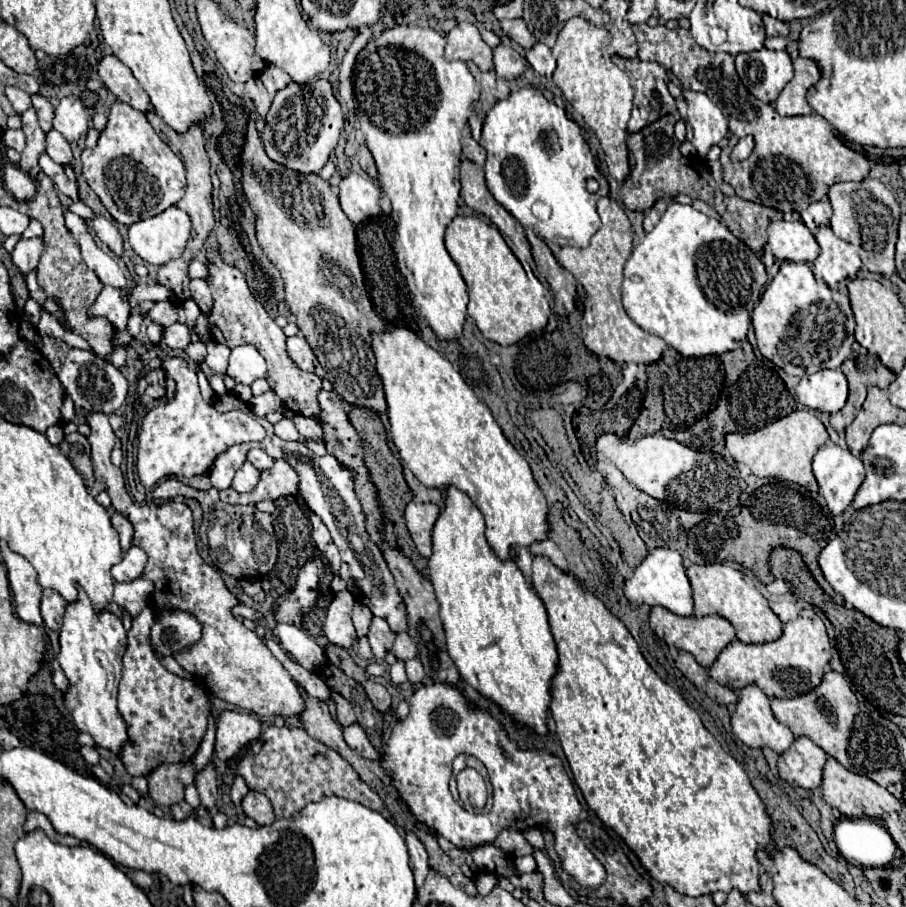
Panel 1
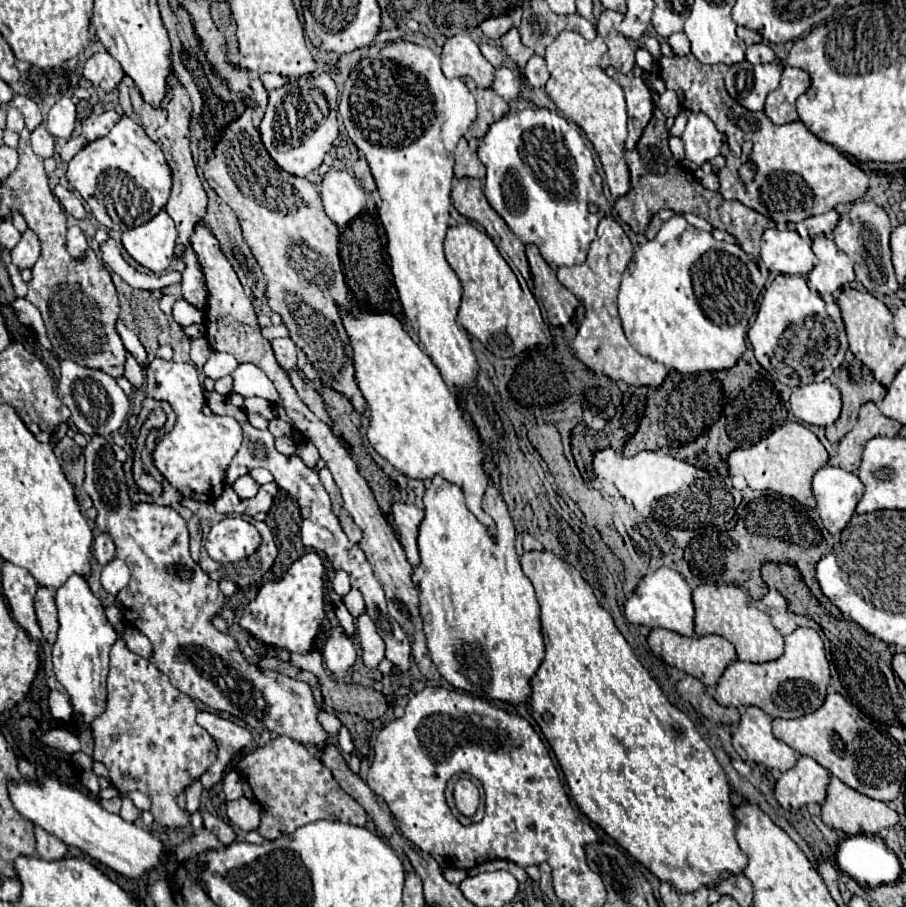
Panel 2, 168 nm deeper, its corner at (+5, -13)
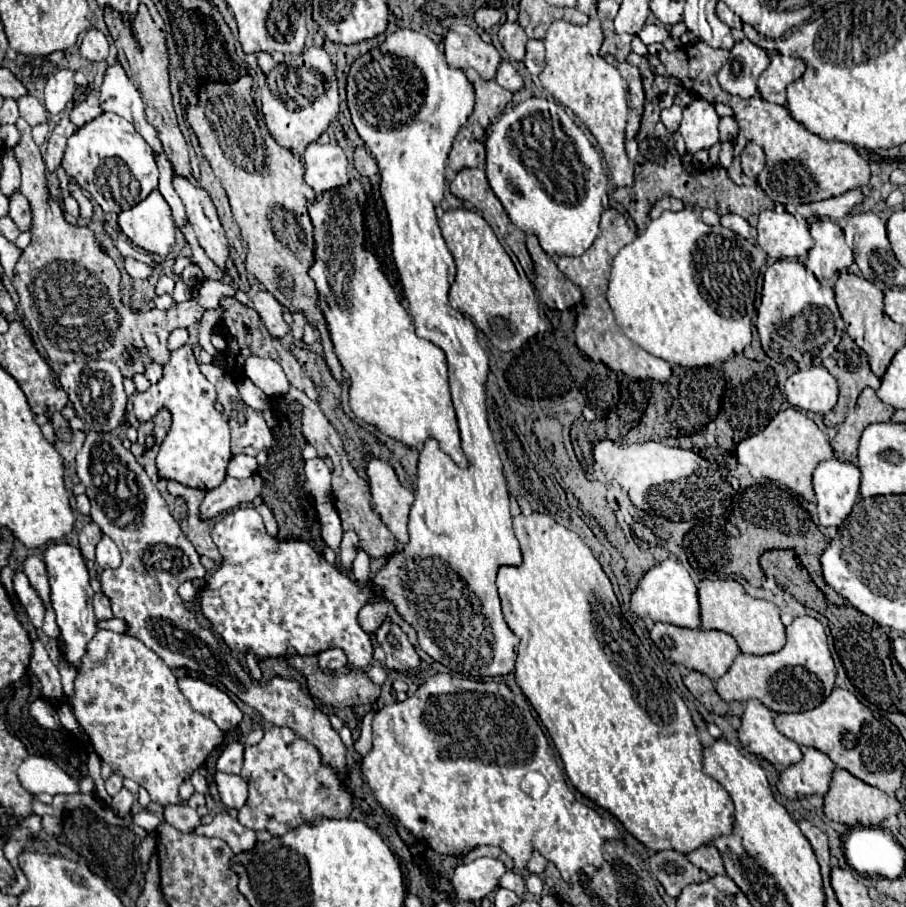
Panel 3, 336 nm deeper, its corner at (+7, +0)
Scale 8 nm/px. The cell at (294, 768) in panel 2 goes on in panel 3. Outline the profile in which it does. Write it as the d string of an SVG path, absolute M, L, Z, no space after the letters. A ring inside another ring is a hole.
M273 726L265 730L265 736L259 744L245 748L245 762L241 776L249 786L249 798L239 808L237 820L251 830L267 830L273 836L285 836L289 830L295 830L301 824L313 824L321 818L347 818L353 810L351 796L345 792L345 784L335 776L333 768L321 764L321 754L317 748L301 740L293 730Z

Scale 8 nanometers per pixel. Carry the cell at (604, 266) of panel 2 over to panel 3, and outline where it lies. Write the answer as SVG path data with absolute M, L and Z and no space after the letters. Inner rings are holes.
M607 208L601 216L601 224L599 224L599 236L597 240L591 244L591 248L579 256L579 258L559 258L559 270L581 288L583 292L583 302L585 302L585 312L577 315L575 325L575 342L579 346L579 350L583 350L591 360L595 362L603 362L605 366L609 366L613 372L623 372L627 376L639 378L639 380L657 380L657 382L667 382L671 378L671 366L661 360L655 358L651 354L647 354L643 348L639 348L637 344L633 344L617 326L611 308L607 308L607 284L609 284L609 272L611 272L611 262L617 256L617 252L635 240L635 232L627 226L625 218L613 210Z

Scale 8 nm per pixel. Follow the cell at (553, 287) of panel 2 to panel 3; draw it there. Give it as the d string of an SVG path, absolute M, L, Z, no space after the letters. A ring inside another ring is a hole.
M527 236L527 250L535 264L535 290L539 298L557 310L567 310L581 302L581 290L559 272L553 258L539 246L537 236Z

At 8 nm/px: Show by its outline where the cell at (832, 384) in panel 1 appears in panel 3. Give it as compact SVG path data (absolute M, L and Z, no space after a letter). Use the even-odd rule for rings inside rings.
M823 366L799 370L787 378L785 398L799 410L825 414L837 404L837 380Z

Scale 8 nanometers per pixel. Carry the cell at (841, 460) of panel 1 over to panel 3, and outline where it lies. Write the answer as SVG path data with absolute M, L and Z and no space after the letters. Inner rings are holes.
M837 458L823 460L813 472L815 502L823 526L841 526L859 494L861 472L851 462Z

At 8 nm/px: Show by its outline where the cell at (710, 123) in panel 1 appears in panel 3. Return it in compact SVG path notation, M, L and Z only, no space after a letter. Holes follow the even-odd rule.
M695 98L683 112L683 120L679 132L685 138L687 152L695 154L699 150L709 150L717 144L717 112L711 102L703 98Z

